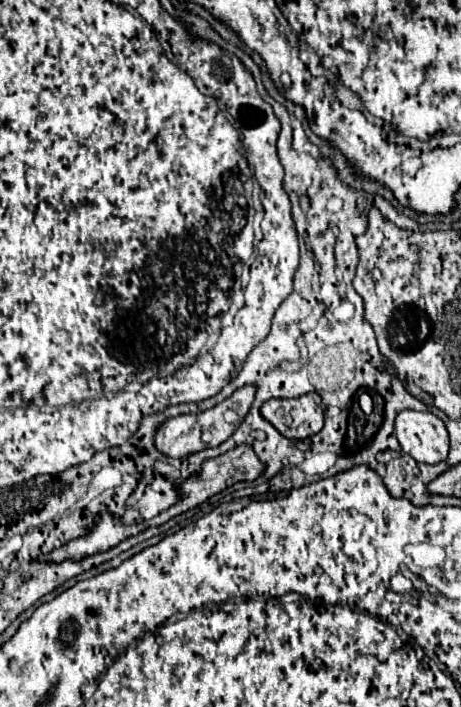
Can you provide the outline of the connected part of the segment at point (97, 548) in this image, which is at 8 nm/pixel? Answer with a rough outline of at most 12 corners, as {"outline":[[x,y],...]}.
{"outline":[[111,513],[87,535],[77,537],[39,561],[81,561],[113,549],[131,529]]}

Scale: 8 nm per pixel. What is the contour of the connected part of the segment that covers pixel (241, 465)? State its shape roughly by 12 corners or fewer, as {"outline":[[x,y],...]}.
{"outline":[[251,445],[207,459],[181,483],[181,501],[143,521],[157,527],[215,493],[255,481],[265,465]]}

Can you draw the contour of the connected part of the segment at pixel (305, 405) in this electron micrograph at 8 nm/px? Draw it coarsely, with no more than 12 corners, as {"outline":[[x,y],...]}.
{"outline":[[313,391],[271,399],[261,415],[287,439],[323,427],[323,403]]}

